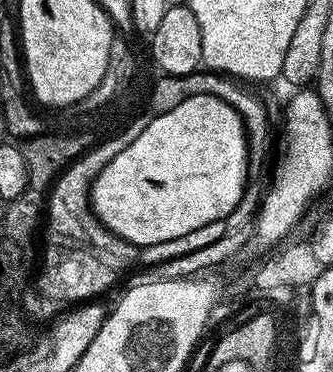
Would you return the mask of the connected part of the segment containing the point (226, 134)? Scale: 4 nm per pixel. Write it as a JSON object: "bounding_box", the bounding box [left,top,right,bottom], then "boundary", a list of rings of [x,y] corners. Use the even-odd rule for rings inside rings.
{"bounding_box":[91,95,249,246],"boundary":[[[191,95],[181,101],[179,105],[173,106],[169,112],[161,112],[148,118],[148,125],[142,129],[141,135],[123,152],[118,153],[113,161],[109,161],[109,165],[106,165],[105,169],[91,183],[91,209],[107,230],[117,237],[137,246],[161,245],[162,242],[172,241],[173,238],[182,239],[187,233],[193,233],[211,222],[226,220],[227,216],[237,209],[237,205],[242,199],[247,187],[247,173],[249,173],[248,140],[247,129],[243,126],[242,117],[229,104],[215,96]]]}

